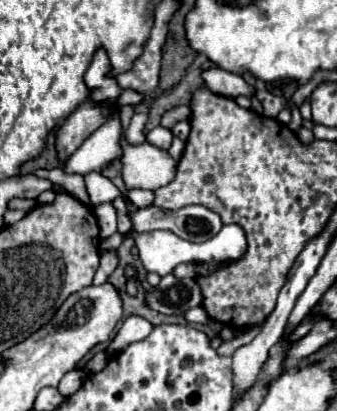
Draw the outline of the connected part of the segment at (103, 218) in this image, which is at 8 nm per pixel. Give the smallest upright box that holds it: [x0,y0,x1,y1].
[95,203,117,237]

